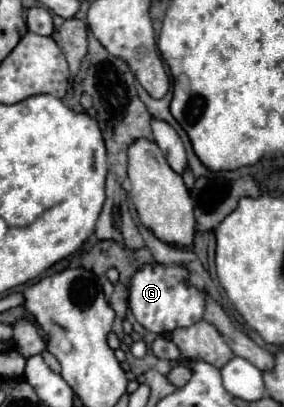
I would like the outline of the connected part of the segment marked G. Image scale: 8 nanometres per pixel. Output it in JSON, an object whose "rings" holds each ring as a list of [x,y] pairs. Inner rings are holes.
{"rings":[[[151,263],[139,269],[131,277],[131,289],[129,289],[129,305],[131,305],[135,319],[145,329],[157,335],[171,333],[177,327],[195,325],[203,317],[205,301],[195,287],[187,287],[183,283],[187,277],[189,277],[189,271],[185,267],[175,267],[175,265]]]}

